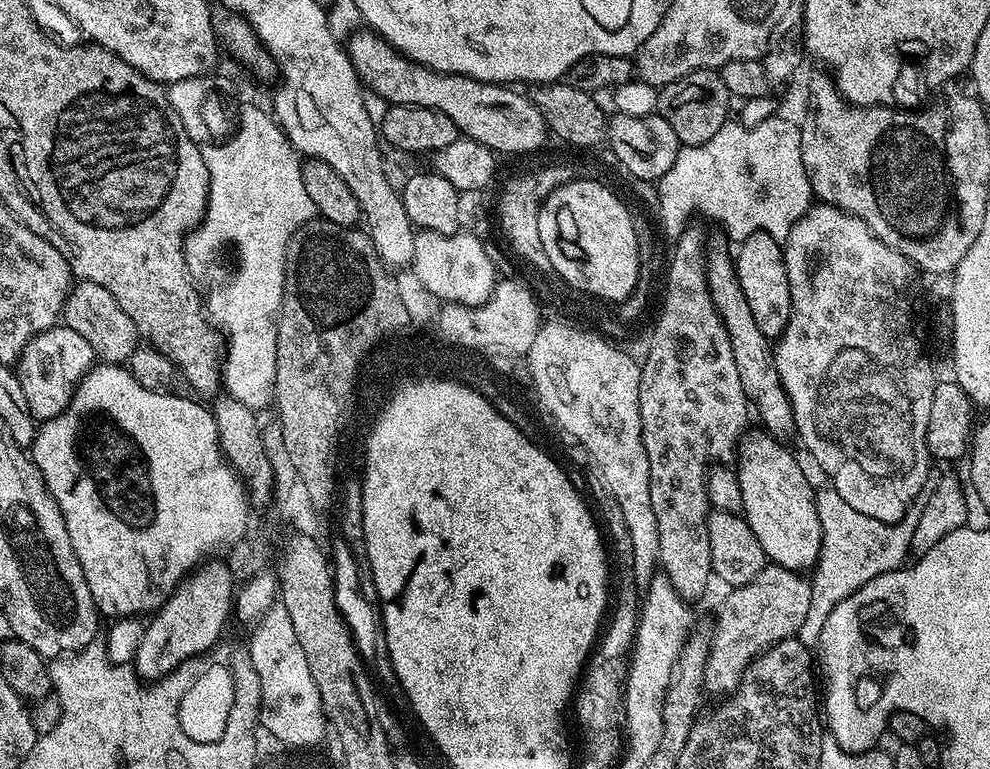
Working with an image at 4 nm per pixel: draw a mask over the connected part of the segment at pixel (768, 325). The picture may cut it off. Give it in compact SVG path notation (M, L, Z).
M755 232L739 241L737 248L740 249L734 252L736 277L742 286L742 294L746 294L754 322L758 322L758 330L762 330L762 334L778 338L786 330L792 313L792 295L781 241L770 238L770 234L765 232Z

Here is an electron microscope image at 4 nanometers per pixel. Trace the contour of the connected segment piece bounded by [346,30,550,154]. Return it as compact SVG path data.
M357 30L348 37L346 51L356 73L360 75L360 83L373 96L381 96L393 104L413 104L414 106L426 106L446 114L450 122L454 122L457 133L481 143L495 154L502 152L536 152L544 144L544 139L549 139L550 129L544 122L544 116L534 106L534 102L527 95L524 96L512 86L503 84L491 84L488 80L475 80L469 76L459 76L449 72L439 72L433 68L427 68L416 60L402 55L393 44L386 43L383 38L371 30Z

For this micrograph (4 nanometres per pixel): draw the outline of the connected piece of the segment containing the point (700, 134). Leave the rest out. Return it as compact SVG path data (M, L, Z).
M715 68L694 70L674 82L665 84L659 89L660 106L658 115L670 122L670 130L678 134L681 145L685 148L710 142L724 124L729 123L728 103L730 97L726 90L726 82L722 82L719 71Z

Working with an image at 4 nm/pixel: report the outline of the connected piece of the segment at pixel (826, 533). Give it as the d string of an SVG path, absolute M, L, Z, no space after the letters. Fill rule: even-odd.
M930 478L924 483L910 510L906 510L904 517L896 524L878 522L878 518L866 518L866 514L858 514L858 510L854 510L854 506L849 506L846 498L838 494L838 490L830 486L823 487L815 489L818 522L822 526L820 558L810 576L810 610L806 613L798 633L800 641L811 649L819 645L826 618L830 618L830 612L834 610L834 606L838 606L838 602L862 590L866 582L887 572L893 572L909 559L907 556L912 552L914 529L918 526L918 518L922 518L922 510L926 506L928 496L934 494L936 480Z

